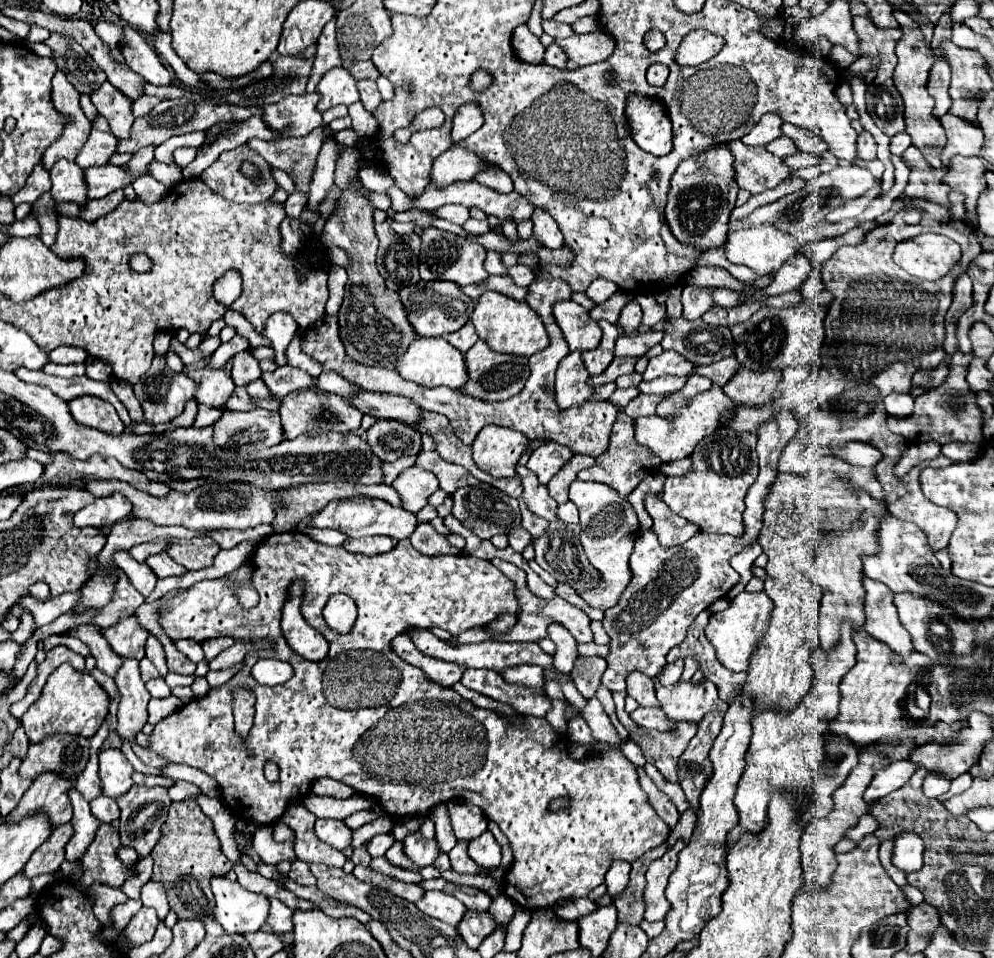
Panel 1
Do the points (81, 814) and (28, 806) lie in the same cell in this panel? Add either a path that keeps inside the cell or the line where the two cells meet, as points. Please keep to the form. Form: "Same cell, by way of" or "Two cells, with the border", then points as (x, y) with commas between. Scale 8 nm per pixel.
Two cells, with the border (70, 823), (73, 816), (73, 812), (68, 792), (69, 789), (74, 788)

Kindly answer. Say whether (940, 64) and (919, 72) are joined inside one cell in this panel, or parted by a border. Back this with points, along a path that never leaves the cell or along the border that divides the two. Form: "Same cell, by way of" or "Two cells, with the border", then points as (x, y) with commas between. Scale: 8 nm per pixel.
Two cells, with the border (936, 58), (929, 73), (927, 91), (935, 100), (933, 115), (938, 118)

